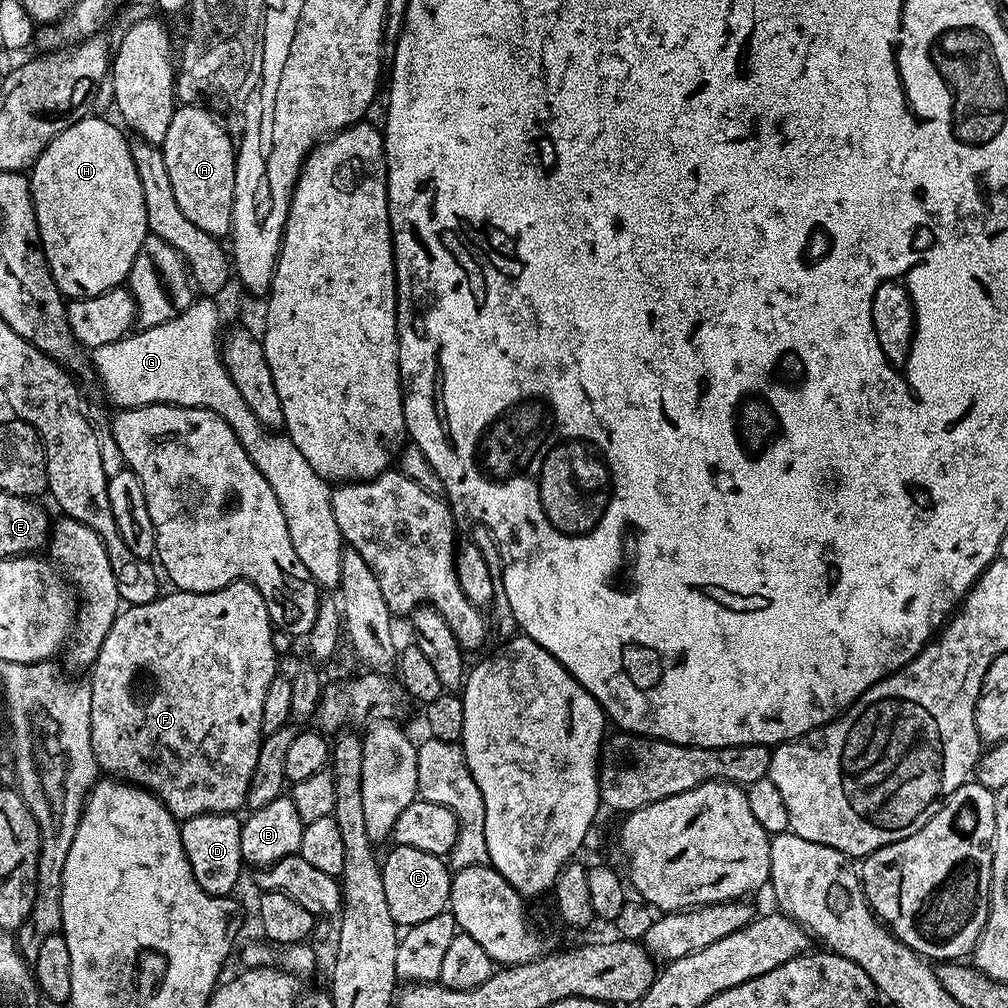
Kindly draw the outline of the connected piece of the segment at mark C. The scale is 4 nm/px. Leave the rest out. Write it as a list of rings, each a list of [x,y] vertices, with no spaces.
[[[397,844],[389,849],[388,857],[385,855],[382,860],[382,886],[386,890],[386,906],[390,906],[390,918],[394,918],[396,925],[407,930],[446,911],[453,878],[449,865],[441,857],[414,846]]]

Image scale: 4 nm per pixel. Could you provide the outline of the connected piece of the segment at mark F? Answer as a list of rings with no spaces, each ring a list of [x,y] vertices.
[[[235,580],[225,588],[213,592],[181,592],[165,591],[157,596],[154,602],[134,604],[125,607],[110,626],[110,634],[106,634],[106,642],[102,642],[102,650],[90,669],[90,681],[93,694],[90,707],[90,738],[93,740],[94,758],[101,773],[120,782],[137,785],[153,792],[170,810],[177,821],[183,822],[198,814],[207,812],[235,813],[236,808],[244,808],[250,778],[258,766],[258,754],[266,735],[262,724],[262,706],[266,703],[266,690],[270,690],[270,682],[278,675],[278,653],[274,650],[272,634],[272,616],[270,605],[262,598],[262,594],[248,580]]]

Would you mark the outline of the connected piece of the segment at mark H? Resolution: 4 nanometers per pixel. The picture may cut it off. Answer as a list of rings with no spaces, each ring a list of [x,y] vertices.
[[[89,114],[82,122],[59,132],[30,170],[36,231],[40,234],[44,261],[61,296],[80,298],[85,294],[103,294],[110,286],[123,285],[124,275],[131,273],[132,258],[140,248],[141,239],[149,235],[146,202],[140,197],[140,179],[132,171],[132,155],[123,134],[116,132],[114,125],[100,124],[95,114]]]

